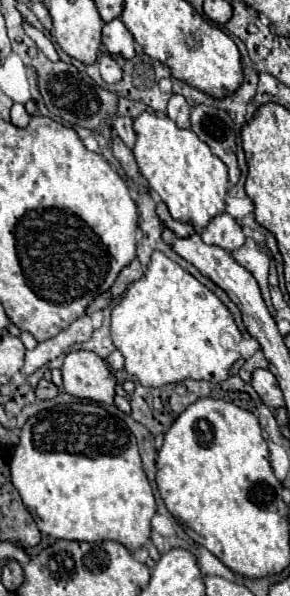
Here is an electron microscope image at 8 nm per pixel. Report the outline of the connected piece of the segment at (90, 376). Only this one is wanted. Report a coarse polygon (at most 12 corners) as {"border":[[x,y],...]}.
{"border":[[91,351],[63,361],[63,387],[113,405],[115,373]]}

